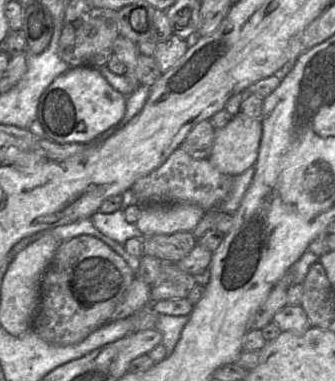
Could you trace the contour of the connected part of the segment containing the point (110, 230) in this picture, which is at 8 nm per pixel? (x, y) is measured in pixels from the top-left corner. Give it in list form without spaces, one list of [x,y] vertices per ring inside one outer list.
[[[122,209],[113,213],[101,213],[98,211],[91,216],[91,220],[102,234],[122,245],[130,238],[142,239],[143,237],[135,224],[126,221]]]

